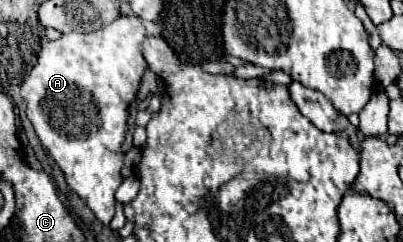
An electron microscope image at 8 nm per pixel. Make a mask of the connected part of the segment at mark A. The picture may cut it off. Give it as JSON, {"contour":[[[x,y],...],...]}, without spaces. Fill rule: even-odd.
{"contour":[[[119,17],[113,23],[101,27],[93,33],[79,35],[63,35],[61,39],[43,43],[43,49],[37,57],[37,65],[31,69],[27,79],[21,85],[21,97],[27,105],[27,117],[33,123],[33,129],[41,141],[41,145],[49,151],[53,161],[61,167],[67,185],[75,191],[85,205],[95,213],[95,217],[109,225],[115,213],[115,191],[121,177],[123,153],[121,143],[127,131],[129,103],[139,91],[141,75],[147,69],[147,63],[141,55],[141,43],[145,39],[145,27],[139,17]]]}

